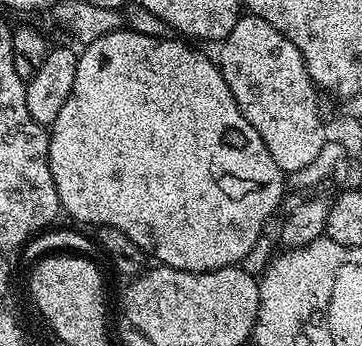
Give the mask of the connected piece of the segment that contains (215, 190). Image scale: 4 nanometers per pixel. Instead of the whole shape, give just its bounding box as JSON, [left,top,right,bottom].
[49,29,287,271]

